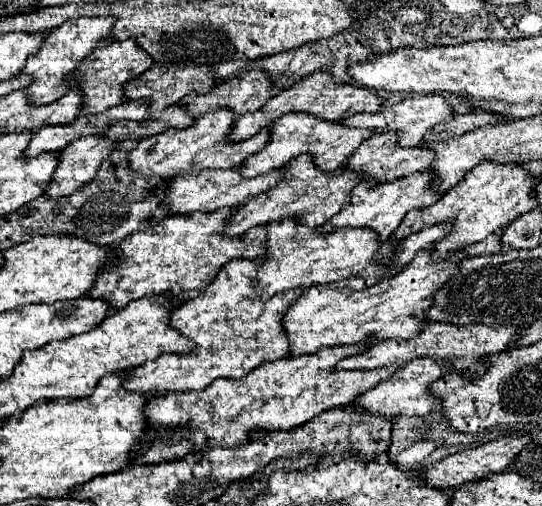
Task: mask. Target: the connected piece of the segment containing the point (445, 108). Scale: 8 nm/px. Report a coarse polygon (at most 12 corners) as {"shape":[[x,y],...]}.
{"shape":[[443,94],[405,98],[379,112],[353,114],[347,126],[399,132],[415,146],[453,118]]}

